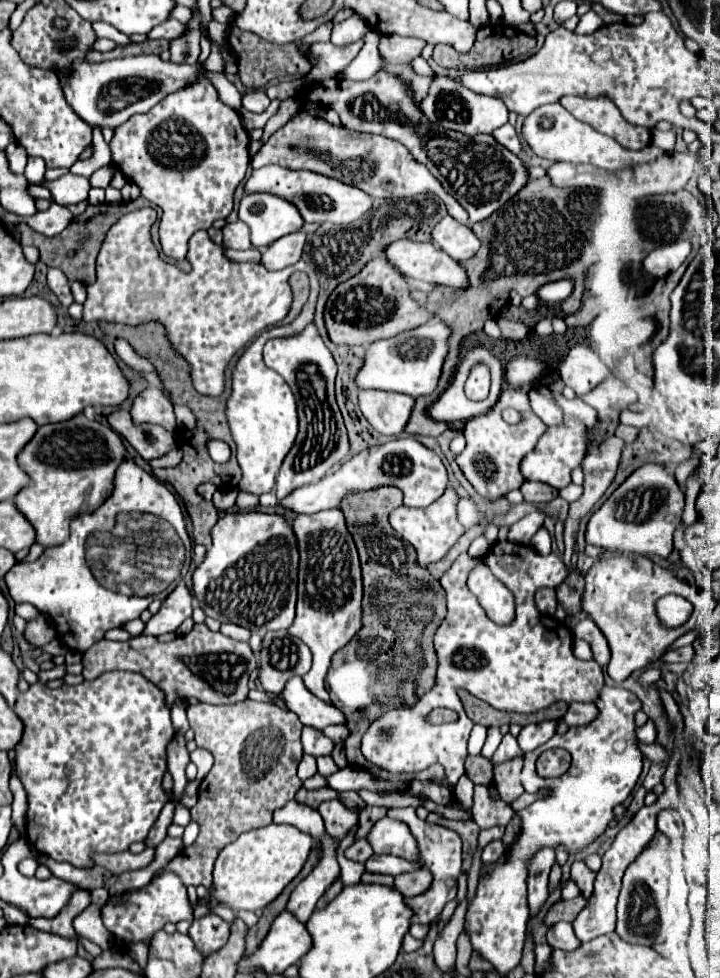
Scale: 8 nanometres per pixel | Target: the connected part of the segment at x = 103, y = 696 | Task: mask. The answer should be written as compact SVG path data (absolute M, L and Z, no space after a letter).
M104 672L96 680L84 680L82 684L68 686L62 684L60 688L52 690L44 686L42 682L32 684L24 694L18 694L18 700L14 704L14 712L24 722L24 732L20 742L16 744L16 772L24 784L24 790L28 794L28 814L26 814L26 830L28 838L34 844L34 848L58 862L70 862L76 868L92 868L94 860L92 854L116 854L128 850L132 842L144 842L148 836L148 830L154 826L154 822L160 816L160 810L168 802L164 790L162 790L162 778L166 774L166 746L174 738L174 728L170 720L170 708L166 706L166 696L162 696L160 688L154 688L150 680L144 676L138 676L136 672Z

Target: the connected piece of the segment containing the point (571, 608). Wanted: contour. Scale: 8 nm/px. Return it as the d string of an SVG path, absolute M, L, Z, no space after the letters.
M566 582L556 590L556 594L558 594L558 600L562 602L562 606L566 608L568 614L572 614L572 612L576 612L580 608L580 594L574 592L572 588L568 588Z

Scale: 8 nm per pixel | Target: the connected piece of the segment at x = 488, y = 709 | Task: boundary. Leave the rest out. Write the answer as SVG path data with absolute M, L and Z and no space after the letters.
M460 690L460 700L464 700L466 714L468 714L476 724L484 724L486 728L490 728L490 726L502 726L502 724L528 724L528 722L532 722L532 718L534 718L534 716L526 716L526 714L494 710L490 704L478 700L476 696L472 696L472 694L466 692L466 690Z

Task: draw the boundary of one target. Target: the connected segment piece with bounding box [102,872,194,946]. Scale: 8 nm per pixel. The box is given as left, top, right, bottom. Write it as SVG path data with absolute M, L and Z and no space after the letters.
M164 872L162 876L154 878L146 888L132 890L124 894L122 902L116 906L104 906L102 920L104 926L118 938L118 944L132 944L132 942L148 942L150 936L164 928L166 922L180 922L180 920L192 920L192 904L186 896L186 886L182 886L180 878L172 872Z

